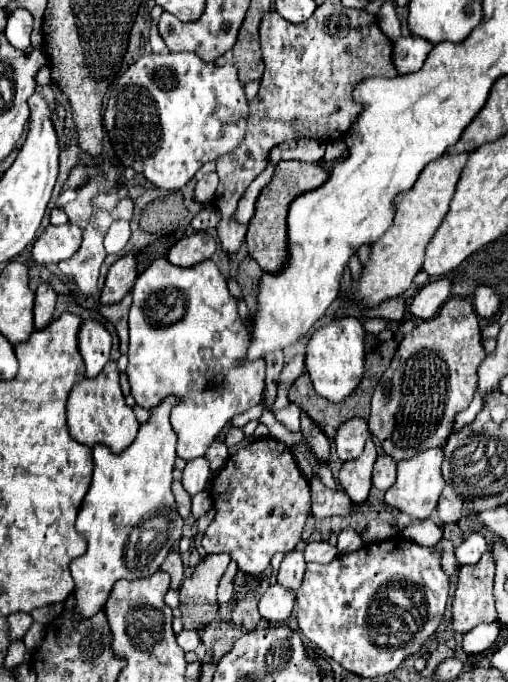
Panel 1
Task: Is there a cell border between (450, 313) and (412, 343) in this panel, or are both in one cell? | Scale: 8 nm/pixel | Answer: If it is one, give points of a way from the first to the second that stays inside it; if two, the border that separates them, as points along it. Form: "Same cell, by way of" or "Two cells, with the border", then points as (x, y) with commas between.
Same cell, by way of (437, 335)

